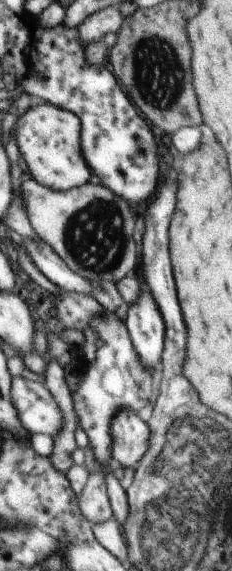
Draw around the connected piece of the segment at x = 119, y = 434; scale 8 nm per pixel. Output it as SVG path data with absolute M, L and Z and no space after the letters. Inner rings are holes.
M121 408L111 420L111 454L116 465L137 466L149 448L149 426L131 408Z

